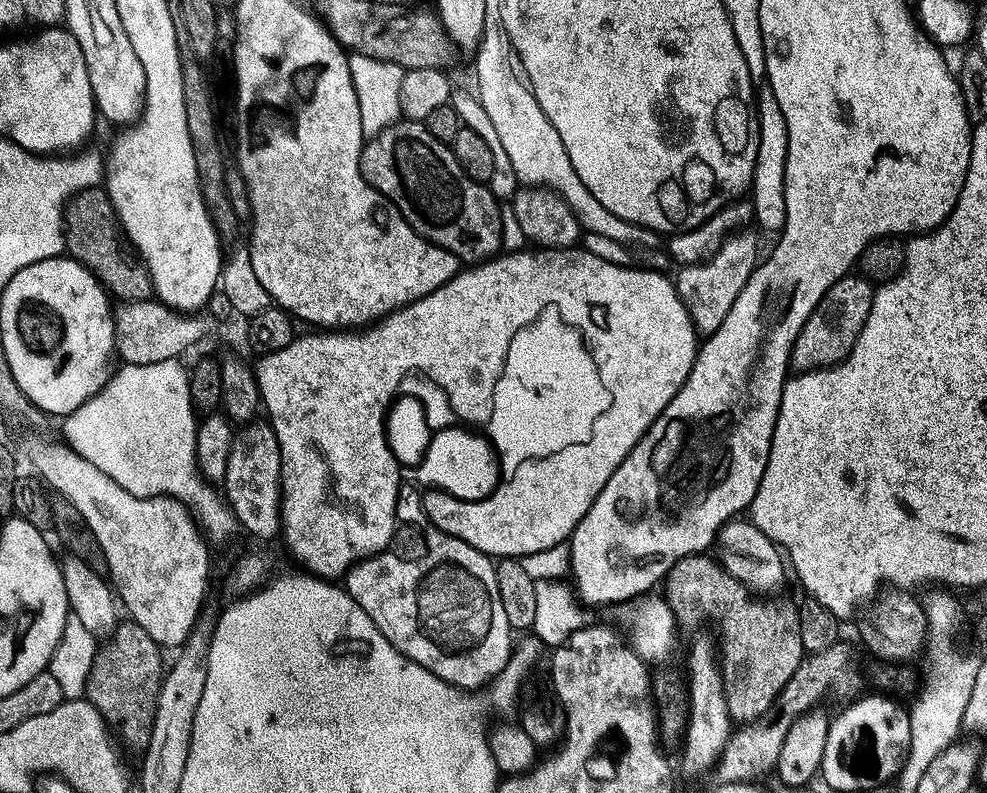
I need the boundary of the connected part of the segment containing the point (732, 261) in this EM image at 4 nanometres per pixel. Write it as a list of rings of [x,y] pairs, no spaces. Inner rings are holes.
[[[740,232],[737,236],[729,235],[720,245],[720,251],[712,253],[708,259],[683,265],[679,269],[681,272],[674,276],[676,292],[680,295],[680,300],[690,314],[692,325],[701,337],[711,336],[714,330],[718,330],[718,326],[722,326],[722,318],[730,314],[734,298],[742,294],[742,286],[746,286],[757,263],[755,234]]]

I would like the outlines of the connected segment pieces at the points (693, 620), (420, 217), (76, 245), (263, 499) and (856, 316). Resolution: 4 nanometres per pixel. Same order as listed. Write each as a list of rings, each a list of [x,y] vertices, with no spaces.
[[[708,554],[682,558],[663,581],[663,599],[676,616],[677,625],[696,628],[703,620],[716,620],[720,627],[718,637],[718,659],[721,676],[724,679],[725,698],[731,719],[736,722],[757,720],[778,698],[782,686],[790,682],[794,670],[804,661],[806,651],[799,637],[799,614],[797,605],[780,598],[764,598],[755,595],[745,584],[738,583],[721,566],[719,559]]]
[[[401,119],[371,137],[360,152],[360,172],[364,175],[364,181],[376,192],[382,193],[384,199],[402,214],[404,221],[423,240],[429,240],[442,250],[450,250],[450,254],[454,254],[465,265],[472,266],[493,259],[501,251],[501,201],[496,201],[488,184],[479,184],[470,178],[466,170],[462,170],[451,147],[438,142],[438,138],[434,138],[434,134],[430,134],[423,123]]]
[[[103,187],[84,188],[76,193],[67,202],[64,209],[64,229],[65,229],[65,249],[72,259],[79,261],[80,264],[87,266],[88,271],[104,285],[106,292],[110,293],[115,299],[127,302],[135,299],[135,292],[130,290],[132,282],[148,280],[148,271],[141,263],[128,260],[120,246],[120,228],[115,217],[116,208],[112,205],[112,199],[108,197],[107,191]]]
[[[249,422],[233,435],[222,492],[241,529],[245,528],[250,535],[257,536],[260,540],[272,540],[275,536],[277,539],[282,532],[280,447],[271,423],[260,423]]]
[[[863,274],[843,276],[814,306],[810,318],[802,326],[798,338],[792,347],[791,367],[796,370],[815,370],[833,364],[841,364],[854,346],[872,305],[873,281]]]

